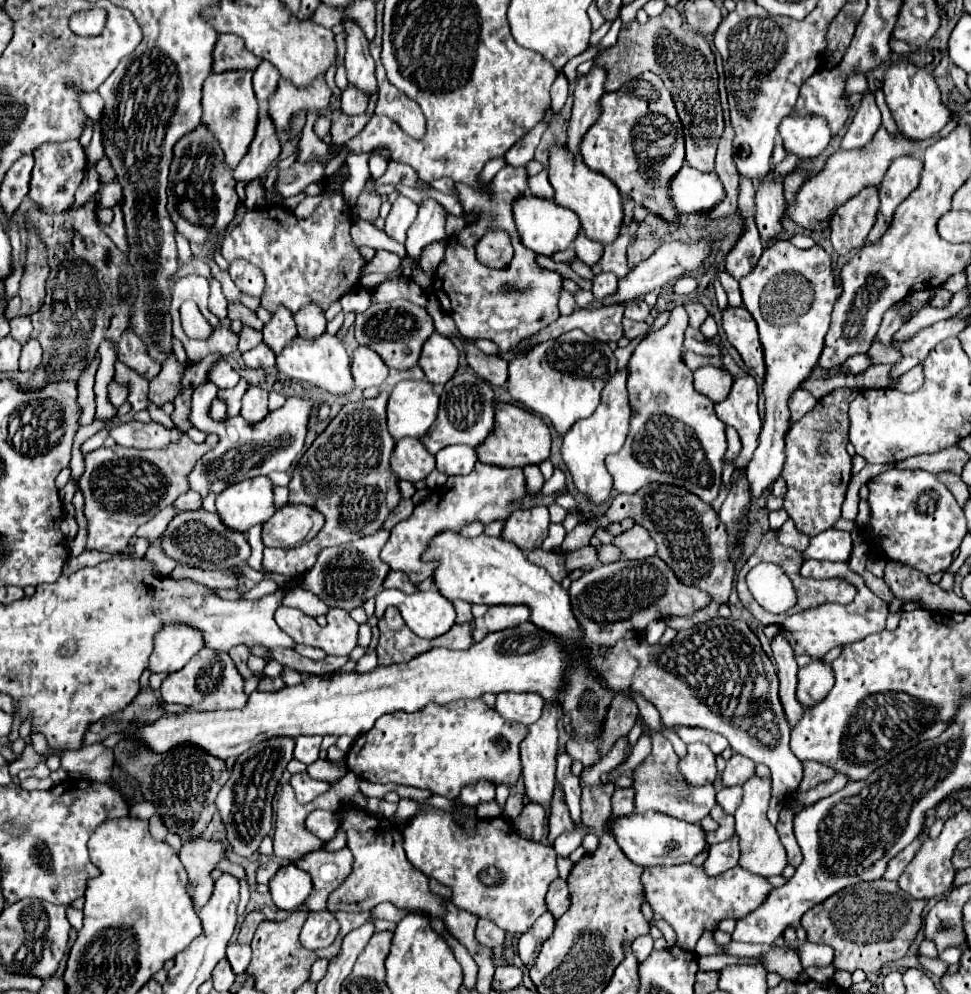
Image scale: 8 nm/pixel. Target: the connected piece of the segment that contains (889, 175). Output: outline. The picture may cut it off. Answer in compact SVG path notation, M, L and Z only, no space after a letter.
M895 158L891 162L891 166L887 168L883 182L879 186L881 206L879 206L873 230L869 232L869 238L865 244L877 242L877 238L881 238L881 234L885 234L885 230L889 228L889 222L893 218L893 210L899 206L901 200L905 200L917 188L919 174L921 174L919 158Z

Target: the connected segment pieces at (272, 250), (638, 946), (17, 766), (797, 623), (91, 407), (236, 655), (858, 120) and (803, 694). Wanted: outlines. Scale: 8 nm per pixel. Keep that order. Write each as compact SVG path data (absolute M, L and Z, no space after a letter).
M335 176L327 178L323 194L325 192L333 192L333 196L325 198L305 220L295 218L293 212L283 206L265 206L249 210L243 222L223 240L221 254L227 262L245 258L263 270L267 290L261 296L261 306L269 314L273 314L279 306L297 312L309 302L315 302L327 310L333 302L359 288L367 260L359 254L355 244L351 254L351 212L341 194L341 180Z
M649 934L639 936L639 938L635 938L635 940L633 940L631 948L633 948L633 954L637 956L637 960L639 960L639 962L643 962L643 960L649 956L649 952L653 950L653 938L651 938Z
M27 745L22 753L20 759L12 762L9 765L9 772L11 777L15 777L20 771L25 769L34 768L41 762L45 762L46 758L39 755L33 748L32 745Z
M809 560L803 564L801 568L801 574L805 578L815 578L815 580L829 580L829 578L843 578L845 582L849 582L851 586L857 588L857 596L851 604L821 604L821 606L815 606L815 608L807 608L799 614L793 614L789 616L781 628L783 628L783 634L785 638L789 640L789 644L793 646L795 654L807 654L811 658L823 658L831 648L835 646L845 646L845 644L853 644L857 640L863 640L867 638L869 634L877 634L885 628L885 618L889 614L887 610L887 604L877 598L863 582L863 578L859 574L855 574L849 564L843 564L843 562L817 562L817 560Z
M98 357L95 359L95 362L89 362L89 366L87 366L78 382L79 394L77 400L79 404L83 404L79 426L89 426L93 422L93 416L95 416L94 383L98 365Z
M237 646L233 650L229 650L229 656L233 658L239 674L245 674L245 676L253 676L251 670L247 668L247 656L249 656L249 650L245 646Z
M865 92L861 108L855 112L855 118L843 136L841 148L852 150L864 147L873 140L873 136L879 128L881 128L881 112L875 104L873 94Z
M811 660L807 666L799 670L797 698L803 706L813 706L813 702L821 702L821 698L825 698L825 694L831 688L833 688L831 664L823 660Z

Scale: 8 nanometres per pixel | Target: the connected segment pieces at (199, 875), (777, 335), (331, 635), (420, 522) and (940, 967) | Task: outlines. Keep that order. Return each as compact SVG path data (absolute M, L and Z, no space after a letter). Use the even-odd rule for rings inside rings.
M201 836L185 842L179 852L179 858L189 876L187 892L193 900L193 906L203 908L213 892L213 880L209 878L209 872L223 858L223 844L209 842Z
M777 240L765 248L753 272L739 280L743 306L751 312L759 326L759 338L765 350L767 376L763 384L765 394L765 424L759 436L759 446L753 460L747 466L747 480L751 494L761 496L767 486L781 474L785 452L783 436L789 430L789 394L813 372L823 350L823 338L829 328L829 314L833 302L841 294L841 286L835 284L831 274L831 256L821 248L813 246L801 250L789 240Z
M279 606L275 612L275 622L279 624L279 628L289 634L297 644L307 644L307 646L315 646L325 650L327 654L333 656L347 656L355 646L357 646L357 632L359 632L359 624L349 616L347 610L341 608L331 608L327 612L327 624L319 626L317 620L309 614L305 614L299 608L287 608L287 606Z
M477 462L475 470L467 476L457 476L457 478L449 478L447 484L443 484L439 490L431 492L431 496L417 504L413 514L399 522L393 530L391 536L387 540L387 544L381 550L381 560L387 562L391 566L391 570L401 570L405 572L413 582L423 582L425 578L429 578L435 568L437 562L423 562L423 552L427 552L429 542L445 532L459 532L463 526L471 524L471 522L483 522L485 526L489 522L501 520L505 522L513 512L517 510L525 510L521 508L521 502L525 500L525 496L551 496L557 492L563 492L565 486L565 474L561 470L555 470L553 478L551 478L551 490L541 490L541 492L529 492L527 490L527 482L525 482L525 474L521 468L501 468L501 466L493 466L493 464L481 464Z
M919 956L919 962L923 964L925 970L929 970L935 976L943 976L945 970L947 970L947 964L943 960L939 960L939 958L923 958L923 956Z

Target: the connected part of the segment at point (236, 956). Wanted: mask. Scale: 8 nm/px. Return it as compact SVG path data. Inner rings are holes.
M229 944L227 946L227 960L231 962L231 968L237 976L247 972L247 966L251 962L251 946L249 944Z

